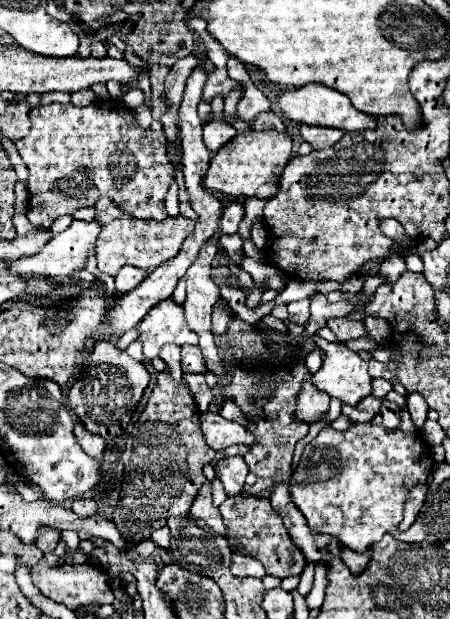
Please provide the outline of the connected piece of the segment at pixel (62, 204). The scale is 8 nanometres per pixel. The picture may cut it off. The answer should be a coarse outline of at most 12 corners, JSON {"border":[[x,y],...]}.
{"border":[[118,99],[30,111],[32,225],[102,195],[166,219],[162,131]]}

